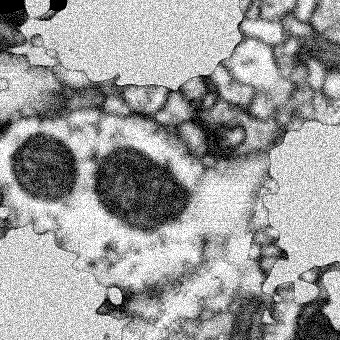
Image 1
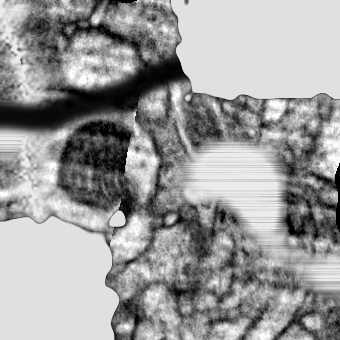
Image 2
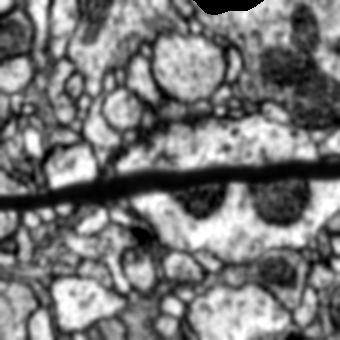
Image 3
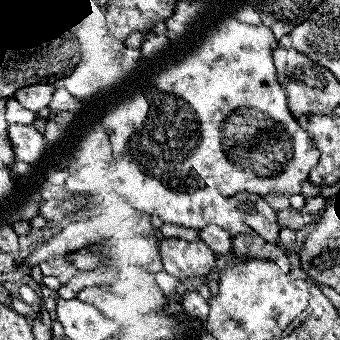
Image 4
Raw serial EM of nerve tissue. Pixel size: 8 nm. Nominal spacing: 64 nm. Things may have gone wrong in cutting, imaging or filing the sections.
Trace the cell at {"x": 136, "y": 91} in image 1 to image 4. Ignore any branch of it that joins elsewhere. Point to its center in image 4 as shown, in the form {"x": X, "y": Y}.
{"x": 179, "y": 258}

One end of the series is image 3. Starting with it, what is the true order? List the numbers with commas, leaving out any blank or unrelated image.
3, 1, 4, 2

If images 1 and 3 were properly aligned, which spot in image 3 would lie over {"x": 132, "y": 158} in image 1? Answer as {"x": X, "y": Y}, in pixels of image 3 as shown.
{"x": 194, "y": 209}

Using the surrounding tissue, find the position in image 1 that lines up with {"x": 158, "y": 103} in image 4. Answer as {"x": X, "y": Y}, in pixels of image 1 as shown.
{"x": 131, "y": 207}

